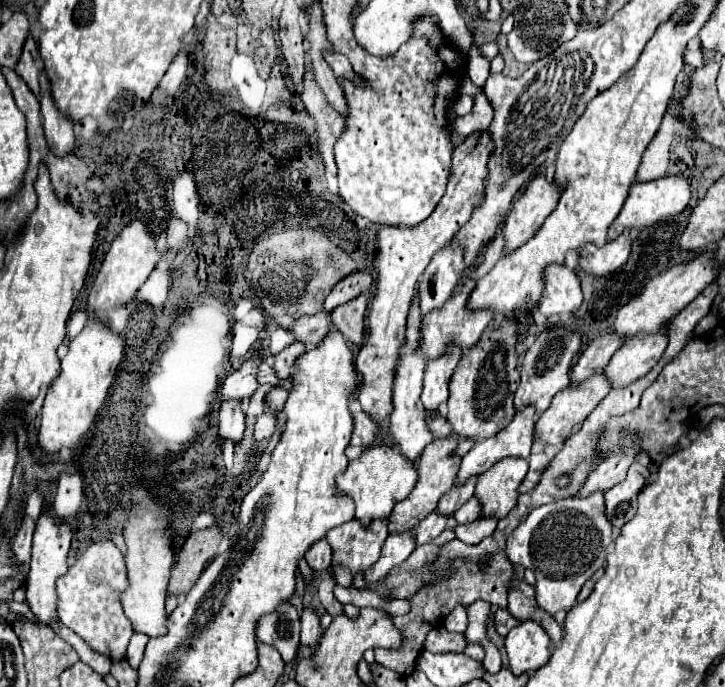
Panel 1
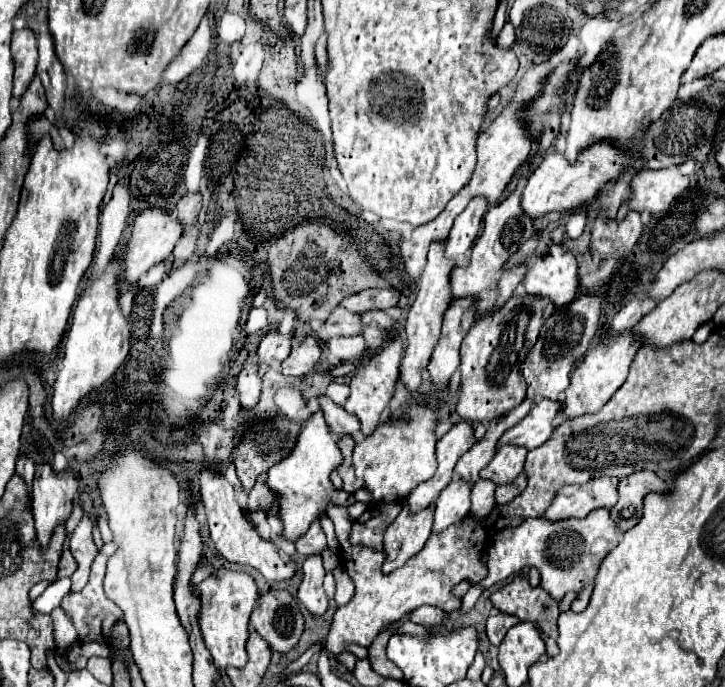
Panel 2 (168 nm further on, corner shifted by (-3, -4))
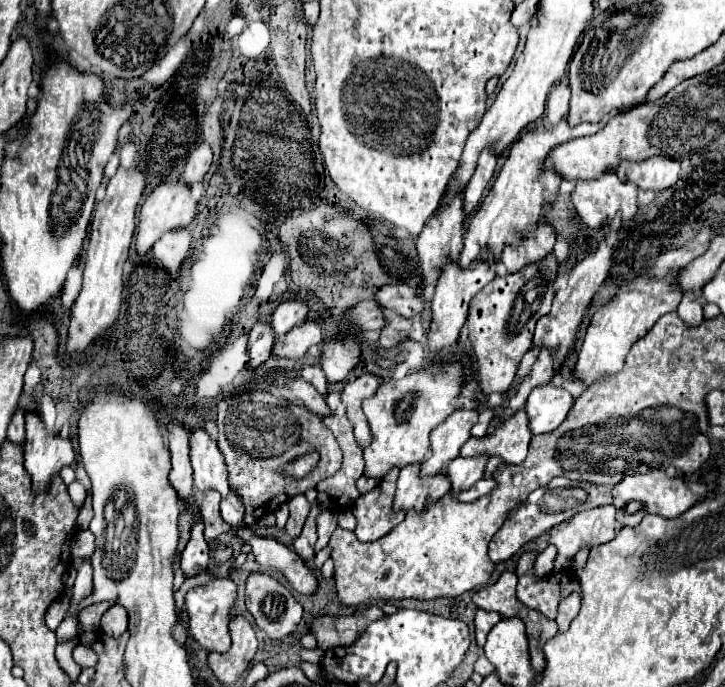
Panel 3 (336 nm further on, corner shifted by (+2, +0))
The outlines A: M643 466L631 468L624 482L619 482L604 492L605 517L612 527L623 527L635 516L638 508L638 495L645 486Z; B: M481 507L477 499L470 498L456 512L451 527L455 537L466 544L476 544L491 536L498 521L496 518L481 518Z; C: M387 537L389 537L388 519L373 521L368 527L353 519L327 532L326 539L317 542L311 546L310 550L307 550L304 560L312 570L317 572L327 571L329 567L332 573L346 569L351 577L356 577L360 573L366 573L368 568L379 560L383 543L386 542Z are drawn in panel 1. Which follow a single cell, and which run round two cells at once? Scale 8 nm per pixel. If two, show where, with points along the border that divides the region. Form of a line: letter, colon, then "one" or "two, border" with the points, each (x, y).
A: one
B: two, border (480, 517), (468, 522), (453, 522)
C: two, border (326, 539), (331, 550), (330, 566)

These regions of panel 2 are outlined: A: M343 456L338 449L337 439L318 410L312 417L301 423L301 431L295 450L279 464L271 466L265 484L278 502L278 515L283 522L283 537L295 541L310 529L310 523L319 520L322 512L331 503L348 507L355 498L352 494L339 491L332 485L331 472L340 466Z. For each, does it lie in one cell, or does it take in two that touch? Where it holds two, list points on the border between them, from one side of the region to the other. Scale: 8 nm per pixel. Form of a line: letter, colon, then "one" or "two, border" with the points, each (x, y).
A: one

